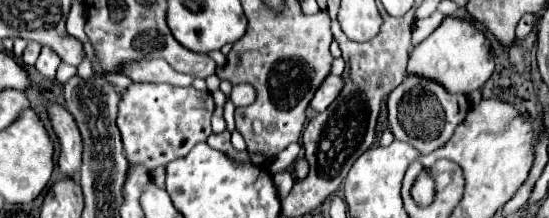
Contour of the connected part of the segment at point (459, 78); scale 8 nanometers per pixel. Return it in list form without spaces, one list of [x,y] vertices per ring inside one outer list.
[[[447,16],[429,38],[425,38],[411,50],[407,62],[407,76],[435,80],[451,94],[469,94],[481,88],[489,80],[493,70],[495,64],[491,58],[489,40],[469,20],[459,20],[451,16]]]

